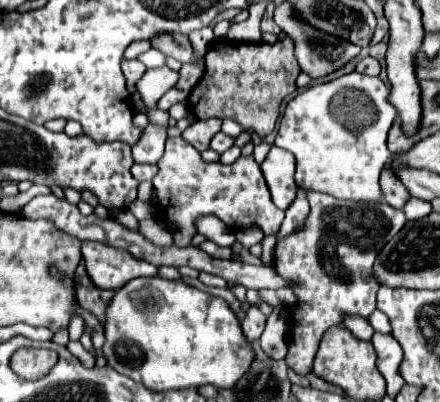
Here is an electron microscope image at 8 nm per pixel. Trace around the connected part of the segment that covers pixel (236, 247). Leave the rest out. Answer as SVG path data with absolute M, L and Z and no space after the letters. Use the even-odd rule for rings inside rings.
M235 242L235 244L231 244L229 246L231 248L231 252L233 252L233 260L235 262L245 262L245 264L261 264L261 260L257 258L257 256L253 256L245 246L241 246L239 242Z

